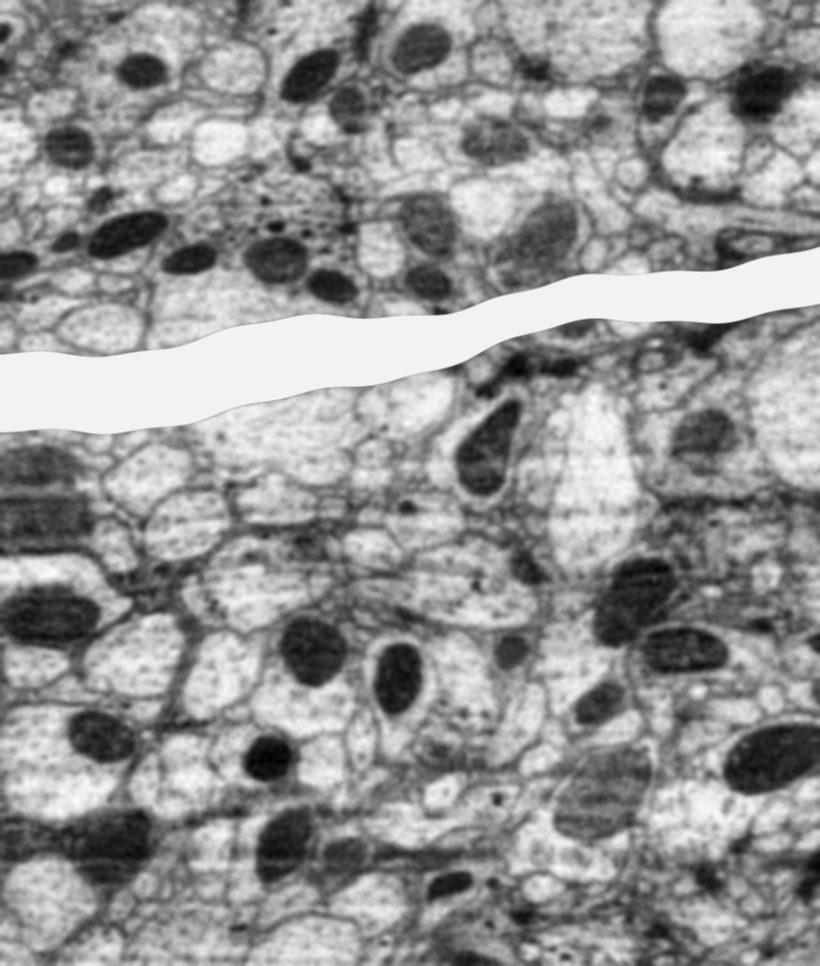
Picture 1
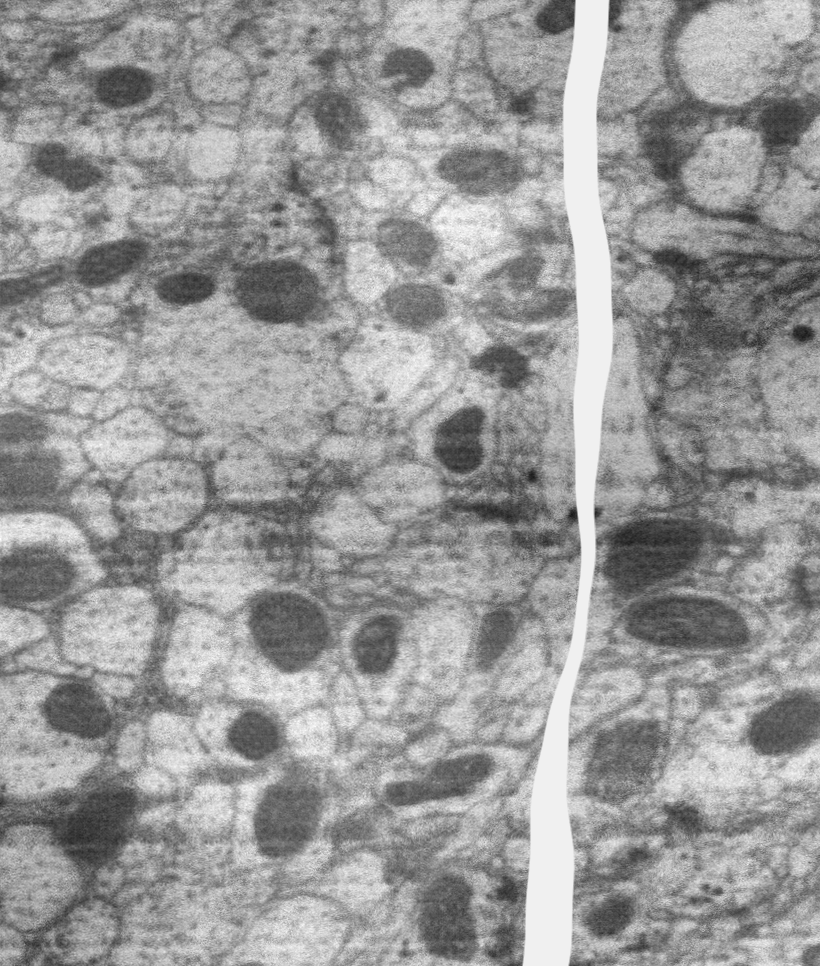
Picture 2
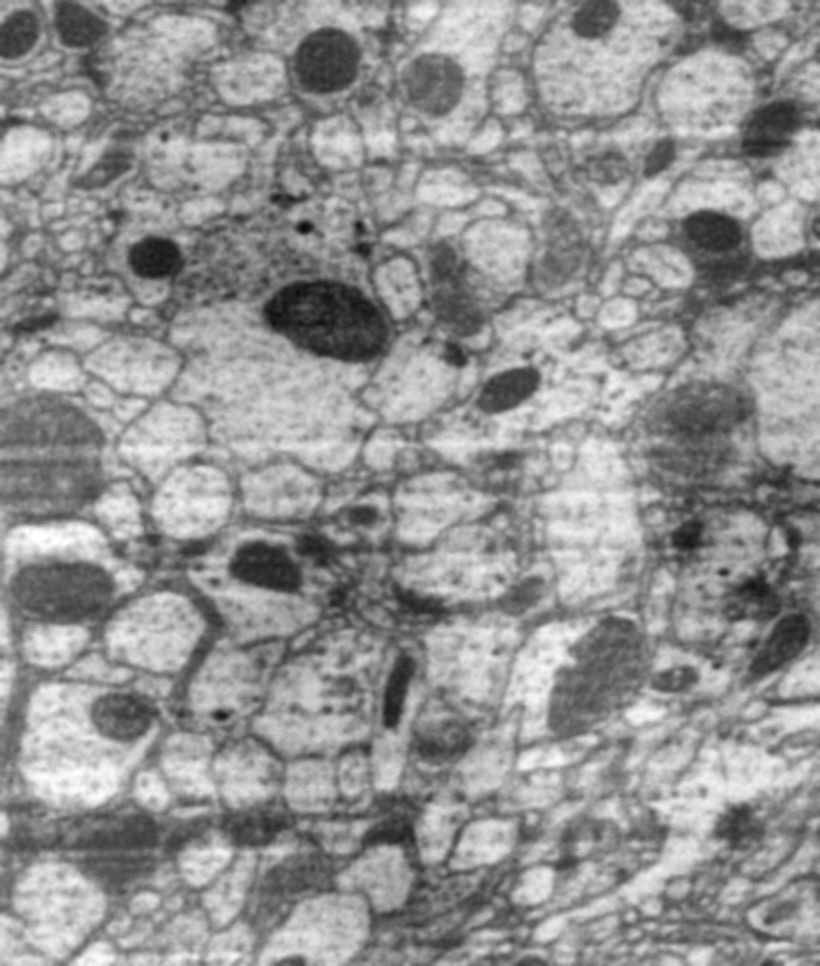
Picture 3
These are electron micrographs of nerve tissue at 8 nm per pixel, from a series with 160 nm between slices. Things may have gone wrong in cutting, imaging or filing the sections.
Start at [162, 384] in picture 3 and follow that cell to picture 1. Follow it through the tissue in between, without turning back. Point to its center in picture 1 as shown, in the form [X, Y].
[108, 328]

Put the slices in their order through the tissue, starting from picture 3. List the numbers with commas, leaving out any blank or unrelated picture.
3, 1, 2

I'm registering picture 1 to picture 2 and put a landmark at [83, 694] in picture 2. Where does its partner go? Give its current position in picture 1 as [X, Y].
[94, 718]

